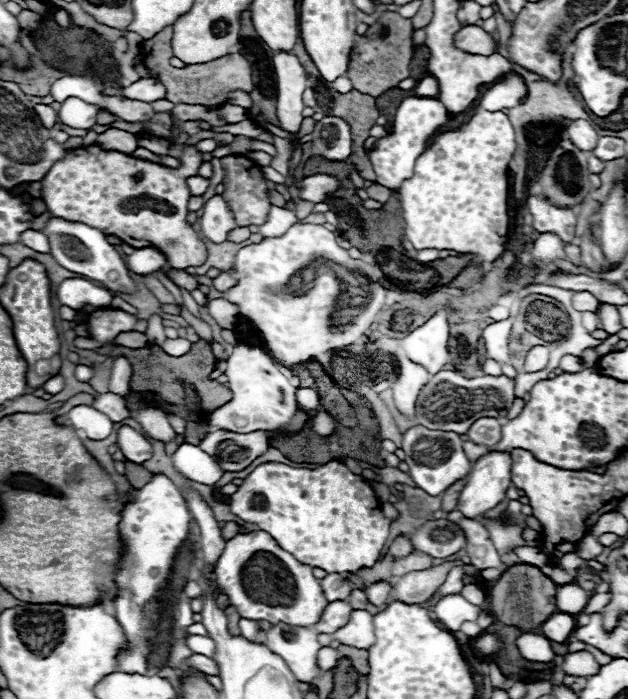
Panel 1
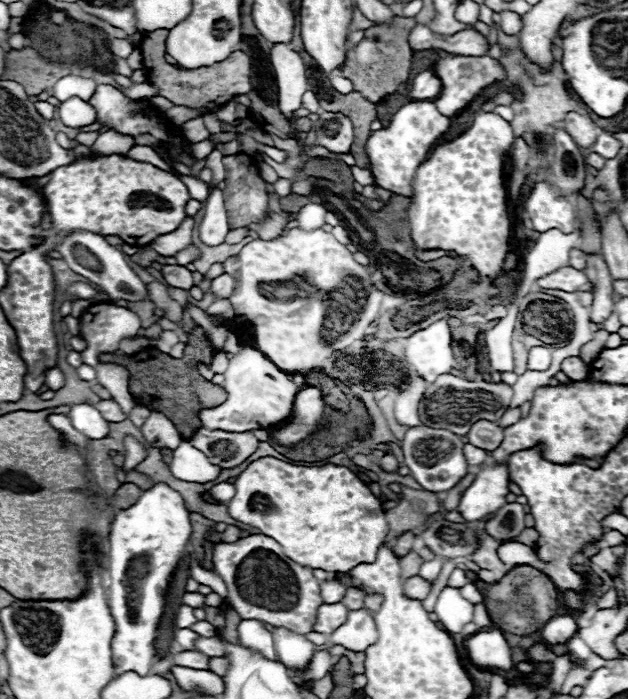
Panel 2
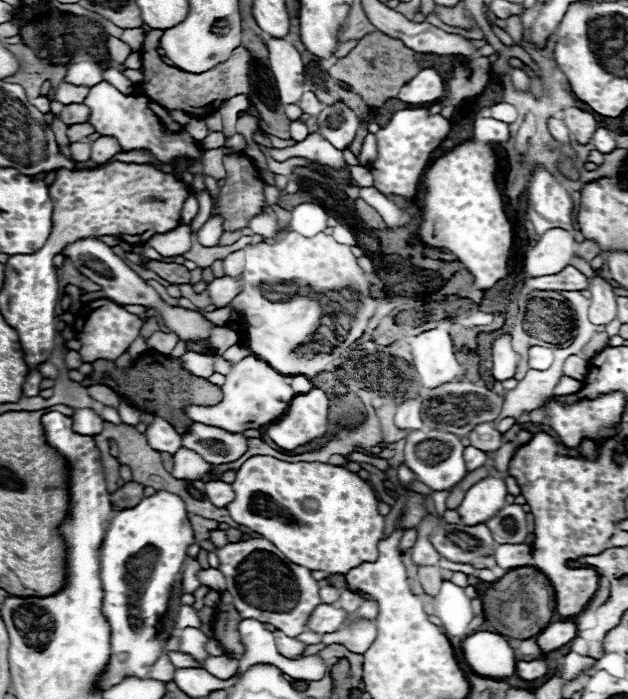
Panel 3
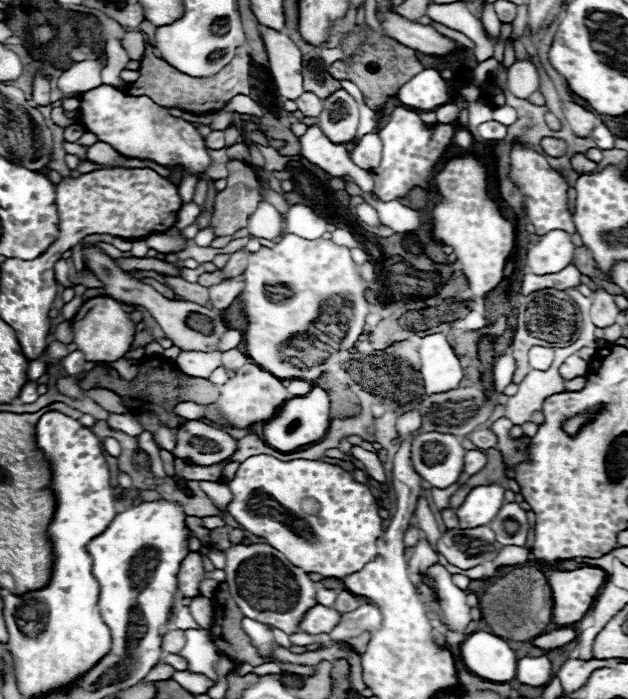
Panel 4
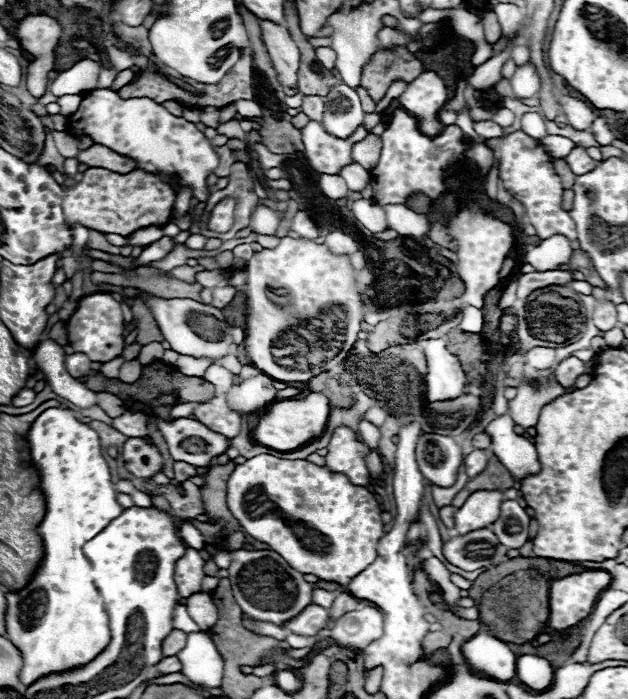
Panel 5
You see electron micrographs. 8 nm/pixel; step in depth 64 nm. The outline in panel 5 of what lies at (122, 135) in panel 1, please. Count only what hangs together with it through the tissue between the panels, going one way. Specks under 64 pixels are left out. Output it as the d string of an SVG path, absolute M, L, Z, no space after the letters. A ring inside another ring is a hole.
M94 144L94 146L90 146L88 150L82 150L82 152L78 154L78 160L80 160L82 164L88 164L88 166L108 168L108 170L118 170L118 172L128 172L128 170L136 168L136 164L134 164L132 158L120 156L120 154L116 154L114 150L102 146L102 144Z

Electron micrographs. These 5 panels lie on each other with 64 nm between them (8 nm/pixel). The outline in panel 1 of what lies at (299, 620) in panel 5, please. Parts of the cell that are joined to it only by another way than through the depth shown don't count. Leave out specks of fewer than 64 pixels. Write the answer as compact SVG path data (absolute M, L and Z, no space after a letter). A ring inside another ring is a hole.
M338 600L338 602L330 602L320 618L320 622L314 626L314 630L318 630L320 634L334 634L338 628L346 626L348 620L350 620L350 614L352 614L352 606L344 600Z

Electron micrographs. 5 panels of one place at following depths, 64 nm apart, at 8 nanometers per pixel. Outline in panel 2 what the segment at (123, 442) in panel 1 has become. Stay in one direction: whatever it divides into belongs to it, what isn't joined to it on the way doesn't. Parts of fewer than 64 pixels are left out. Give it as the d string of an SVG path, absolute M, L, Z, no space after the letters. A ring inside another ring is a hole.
M132 436L124 438L124 448L126 448L126 462L124 462L124 470L132 470L136 464L140 464L140 460L144 460L144 456L148 456L148 450Z

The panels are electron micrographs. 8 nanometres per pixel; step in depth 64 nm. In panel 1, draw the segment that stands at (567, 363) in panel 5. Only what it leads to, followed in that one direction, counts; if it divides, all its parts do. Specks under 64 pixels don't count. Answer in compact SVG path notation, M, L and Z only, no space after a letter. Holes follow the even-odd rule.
M566 354L566 356L562 356L562 360L560 360L560 368L562 368L564 372L578 372L578 370L582 370L582 360L580 360L578 356Z

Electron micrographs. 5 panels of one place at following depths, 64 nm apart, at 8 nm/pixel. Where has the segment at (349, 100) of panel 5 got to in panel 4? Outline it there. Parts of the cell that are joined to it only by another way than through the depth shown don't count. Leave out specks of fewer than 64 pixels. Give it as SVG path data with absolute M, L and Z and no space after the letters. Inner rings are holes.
M338 90L328 100L324 100L318 126L334 144L344 144L356 138L358 118L360 114L356 100L346 90Z

